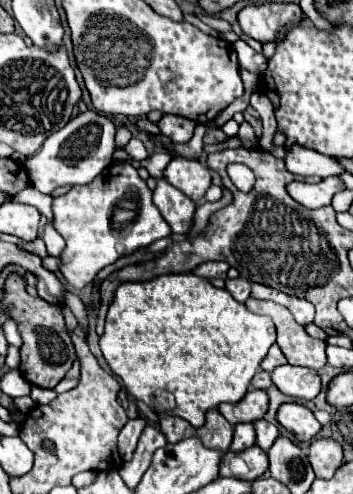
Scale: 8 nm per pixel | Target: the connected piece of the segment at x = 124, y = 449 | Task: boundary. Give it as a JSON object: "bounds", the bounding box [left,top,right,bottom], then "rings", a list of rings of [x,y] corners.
{"bounds":[118,419,144,461],"rings":[[[132,419],[124,425],[124,429],[120,431],[120,437],[118,437],[118,451],[122,455],[124,461],[130,461],[132,455],[134,455],[134,449],[136,449],[136,443],[138,443],[138,437],[144,429],[144,419]]]}

